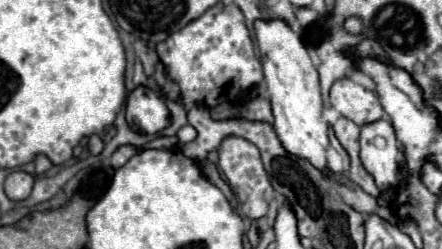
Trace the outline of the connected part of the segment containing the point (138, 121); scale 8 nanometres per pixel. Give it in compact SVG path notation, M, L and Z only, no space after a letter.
M138 86L126 102L126 120L134 132L156 134L170 126L170 112L164 100L150 88Z

